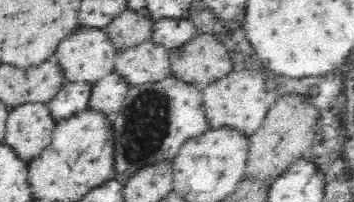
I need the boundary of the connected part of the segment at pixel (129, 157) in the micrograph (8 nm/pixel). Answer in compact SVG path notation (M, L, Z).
M172 75L159 82L132 85L123 108L113 120L115 181L124 186L127 178L142 168L157 162L172 162L183 145L209 129L201 87L181 82Z

